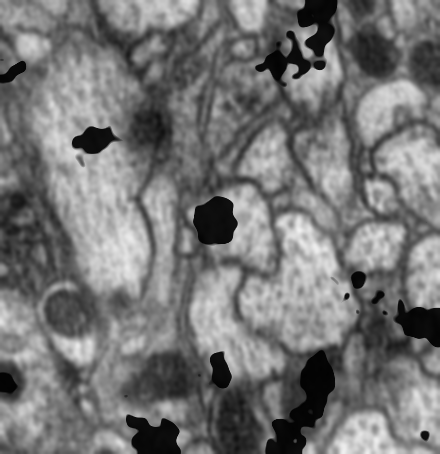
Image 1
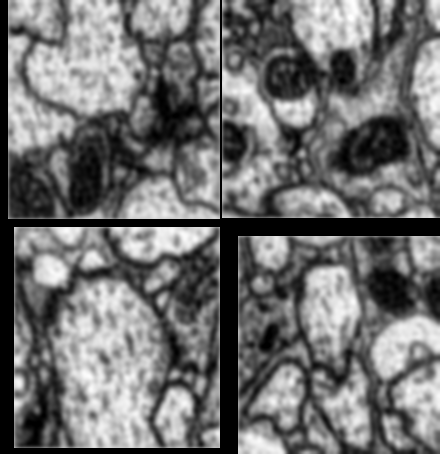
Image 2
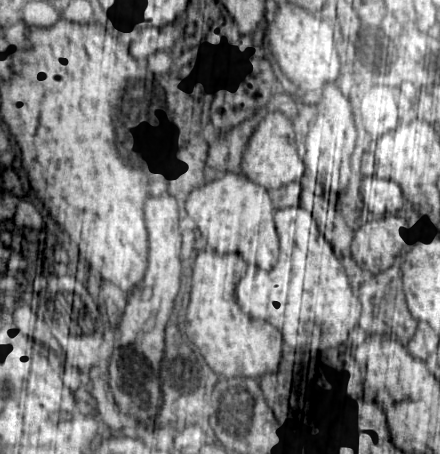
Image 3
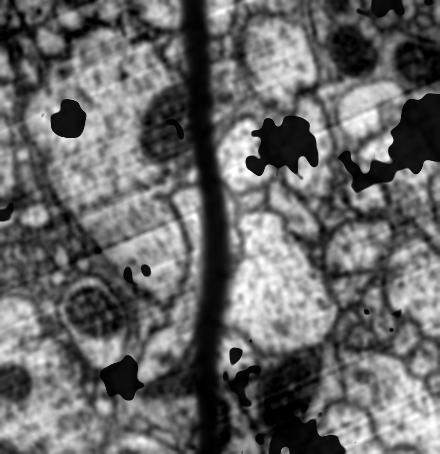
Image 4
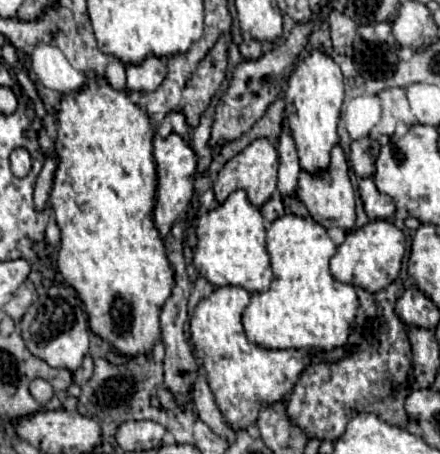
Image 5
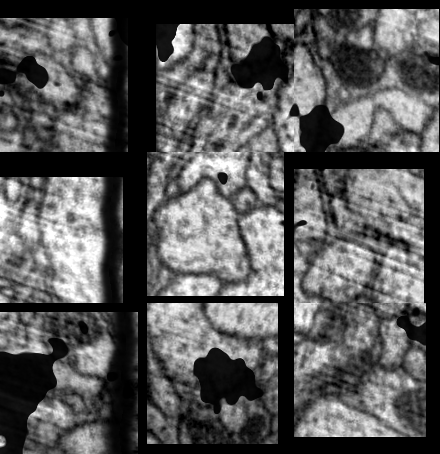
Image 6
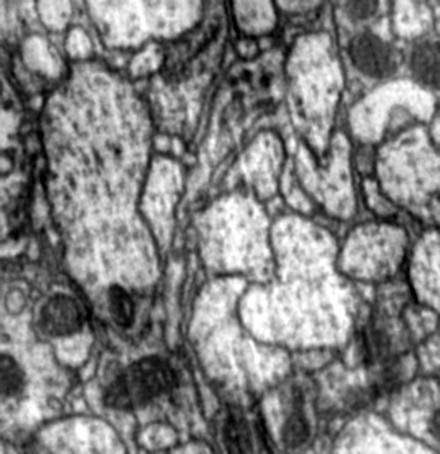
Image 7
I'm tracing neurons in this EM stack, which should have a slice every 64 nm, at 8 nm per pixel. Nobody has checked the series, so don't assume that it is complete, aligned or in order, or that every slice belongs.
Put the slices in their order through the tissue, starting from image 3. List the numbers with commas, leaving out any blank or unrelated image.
3, 4, 1, 2, 7, 6, 5

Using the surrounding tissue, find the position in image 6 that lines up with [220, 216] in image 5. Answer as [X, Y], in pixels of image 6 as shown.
[182, 209]

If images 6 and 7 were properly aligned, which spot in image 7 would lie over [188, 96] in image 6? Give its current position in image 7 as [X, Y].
[202, 72]

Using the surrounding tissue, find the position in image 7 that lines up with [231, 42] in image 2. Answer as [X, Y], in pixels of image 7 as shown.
[9, 278]

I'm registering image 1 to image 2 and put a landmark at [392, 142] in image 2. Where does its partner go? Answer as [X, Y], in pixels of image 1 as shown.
[170, 378]

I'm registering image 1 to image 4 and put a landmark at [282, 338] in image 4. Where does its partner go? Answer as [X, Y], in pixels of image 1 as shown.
[309, 337]

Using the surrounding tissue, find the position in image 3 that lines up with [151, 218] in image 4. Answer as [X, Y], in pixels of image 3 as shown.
[124, 219]

